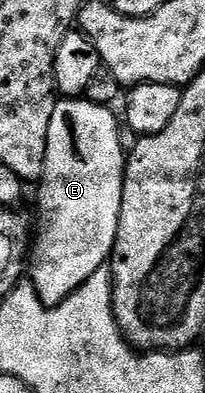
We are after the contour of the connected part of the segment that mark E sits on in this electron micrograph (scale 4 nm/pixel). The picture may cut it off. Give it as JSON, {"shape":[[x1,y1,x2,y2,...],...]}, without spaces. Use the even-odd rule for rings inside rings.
{"shape":[[61,100,51,116,51,128,47,128,45,167,36,187,37,222,35,218,35,233,27,259,28,277,45,306,58,306,67,300,67,296,75,293,100,266,110,261,113,253,127,157,123,130,117,127,113,112,108,106,96,106,88,100]]}

